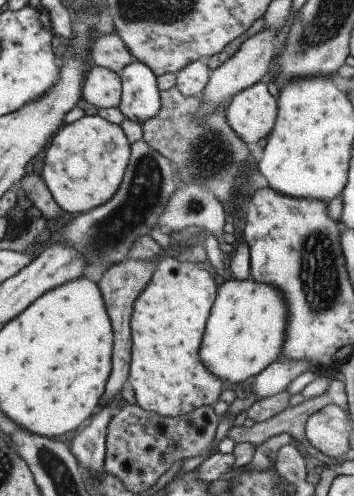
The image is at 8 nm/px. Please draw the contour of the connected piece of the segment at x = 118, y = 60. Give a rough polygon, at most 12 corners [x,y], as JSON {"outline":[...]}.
{"outline":[[119,33],[98,37],[91,57],[120,75],[137,60]]}

